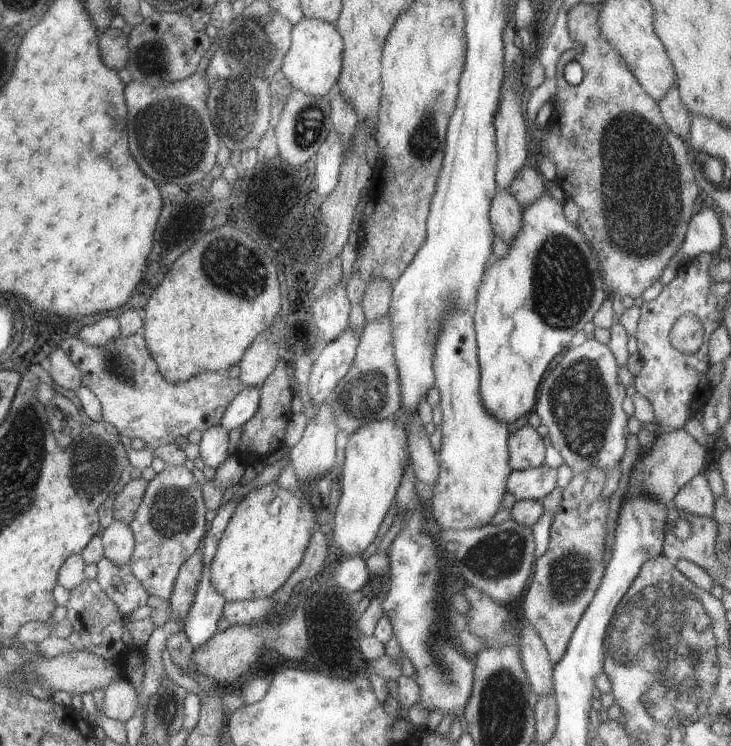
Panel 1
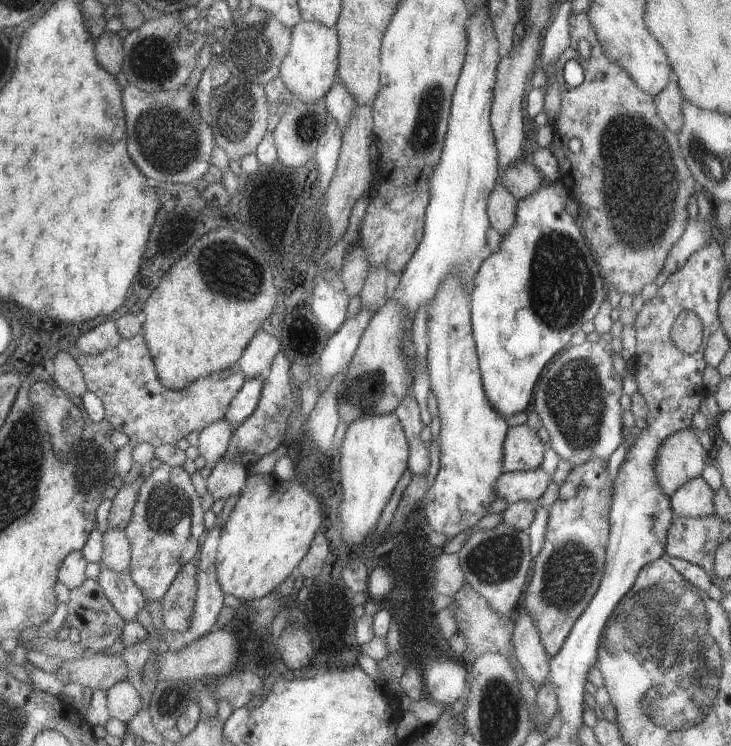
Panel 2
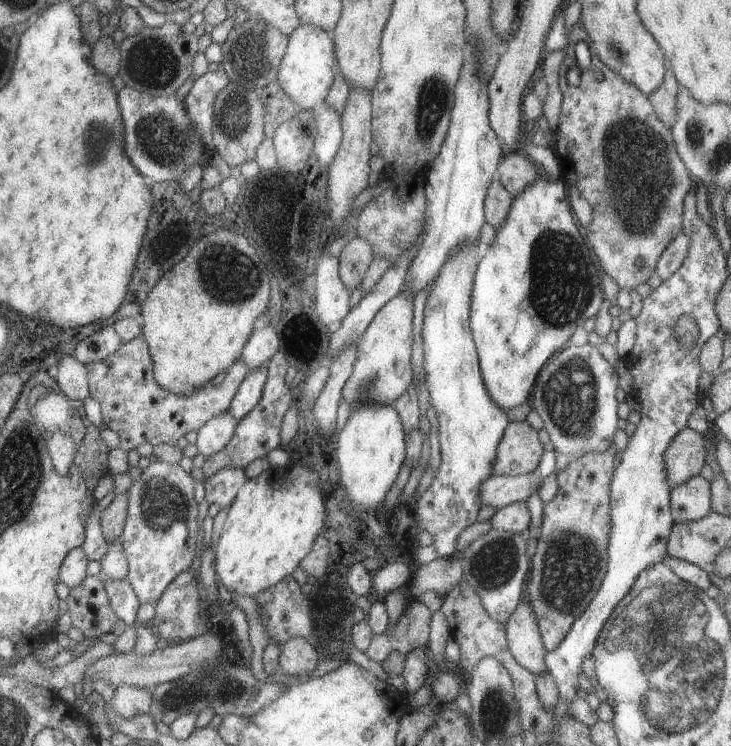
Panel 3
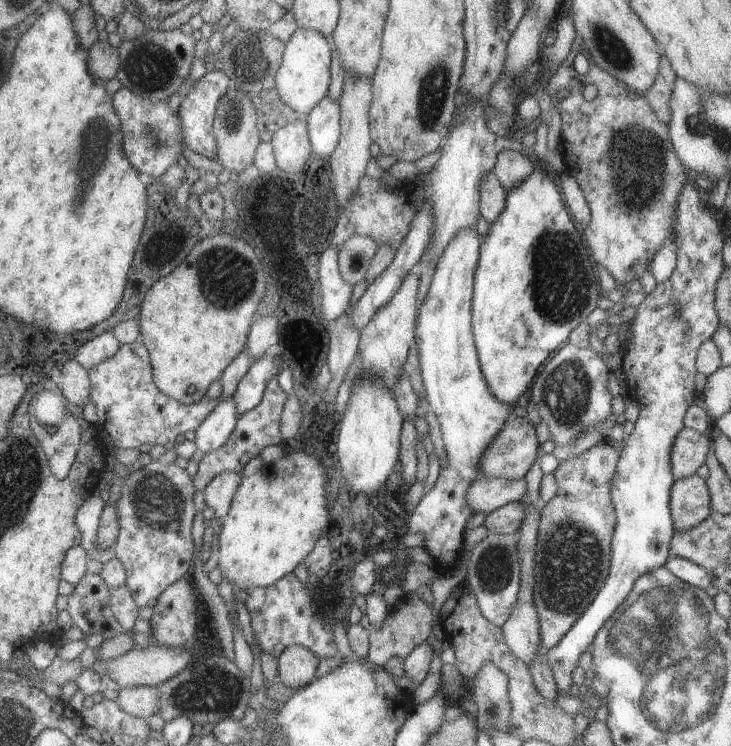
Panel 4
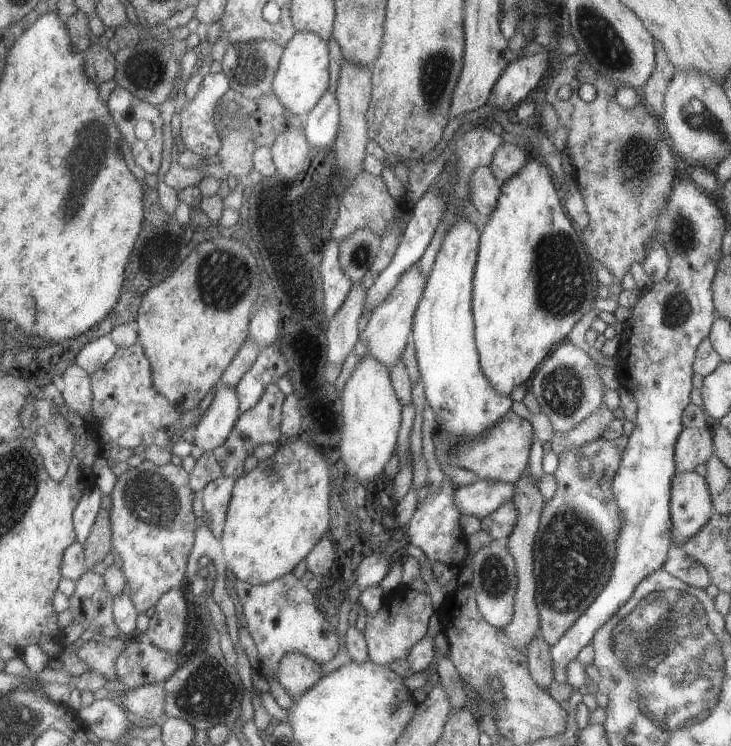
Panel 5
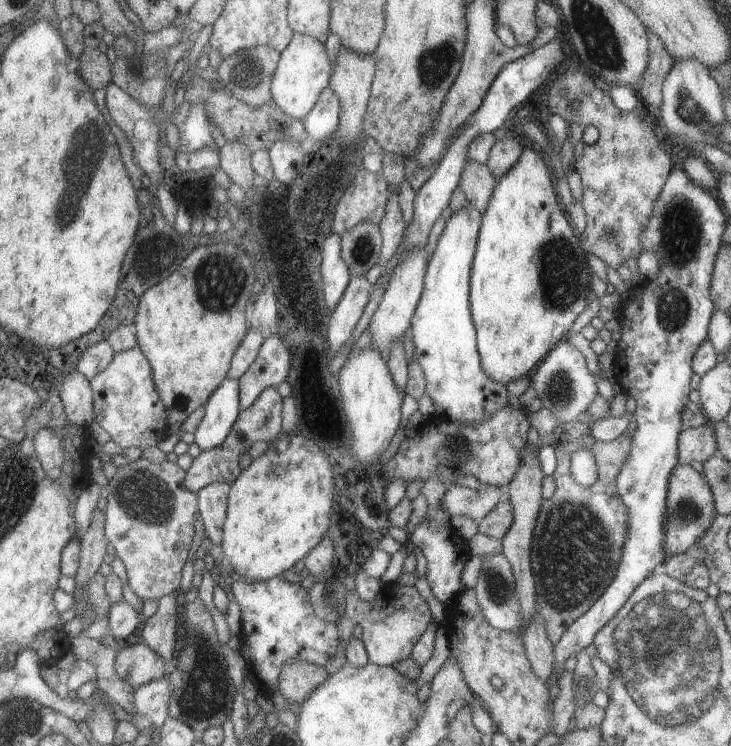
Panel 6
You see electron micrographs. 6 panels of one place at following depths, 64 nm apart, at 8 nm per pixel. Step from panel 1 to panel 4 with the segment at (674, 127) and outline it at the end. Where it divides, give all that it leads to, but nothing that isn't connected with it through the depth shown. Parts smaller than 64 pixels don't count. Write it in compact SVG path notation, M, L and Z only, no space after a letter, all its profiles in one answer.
M661 51L656 77L643 93L643 97L662 124L666 124L669 120L668 100L676 77L675 71L669 64L669 59Z

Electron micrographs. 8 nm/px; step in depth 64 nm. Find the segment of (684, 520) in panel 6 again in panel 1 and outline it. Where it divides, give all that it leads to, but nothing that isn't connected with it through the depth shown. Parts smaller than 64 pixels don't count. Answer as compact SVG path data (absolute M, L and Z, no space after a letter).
M702 473L693 476L672 498L671 505L679 511L691 512L698 517L712 517L714 497Z

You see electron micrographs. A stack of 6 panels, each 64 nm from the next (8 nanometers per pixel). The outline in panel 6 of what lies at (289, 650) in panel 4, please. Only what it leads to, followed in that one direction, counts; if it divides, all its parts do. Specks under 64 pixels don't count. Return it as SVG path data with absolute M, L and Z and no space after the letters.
M291 661L281 667L277 689L285 702L301 704L312 690L327 680L325 667L302 661Z

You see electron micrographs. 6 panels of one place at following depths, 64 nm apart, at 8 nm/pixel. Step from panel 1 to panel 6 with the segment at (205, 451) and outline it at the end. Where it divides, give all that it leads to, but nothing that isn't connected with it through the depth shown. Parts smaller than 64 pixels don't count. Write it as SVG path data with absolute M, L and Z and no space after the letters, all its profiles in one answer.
M226 376L205 401L204 415L194 430L194 442L200 450L221 444L240 411L238 379Z

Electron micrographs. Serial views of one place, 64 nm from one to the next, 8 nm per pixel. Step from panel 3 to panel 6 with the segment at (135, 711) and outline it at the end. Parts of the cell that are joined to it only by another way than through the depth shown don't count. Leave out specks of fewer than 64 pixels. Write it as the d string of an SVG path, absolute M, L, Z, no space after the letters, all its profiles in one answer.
M168 673L135 688L133 706L137 715L145 716L159 728L168 716L168 700L172 686Z

